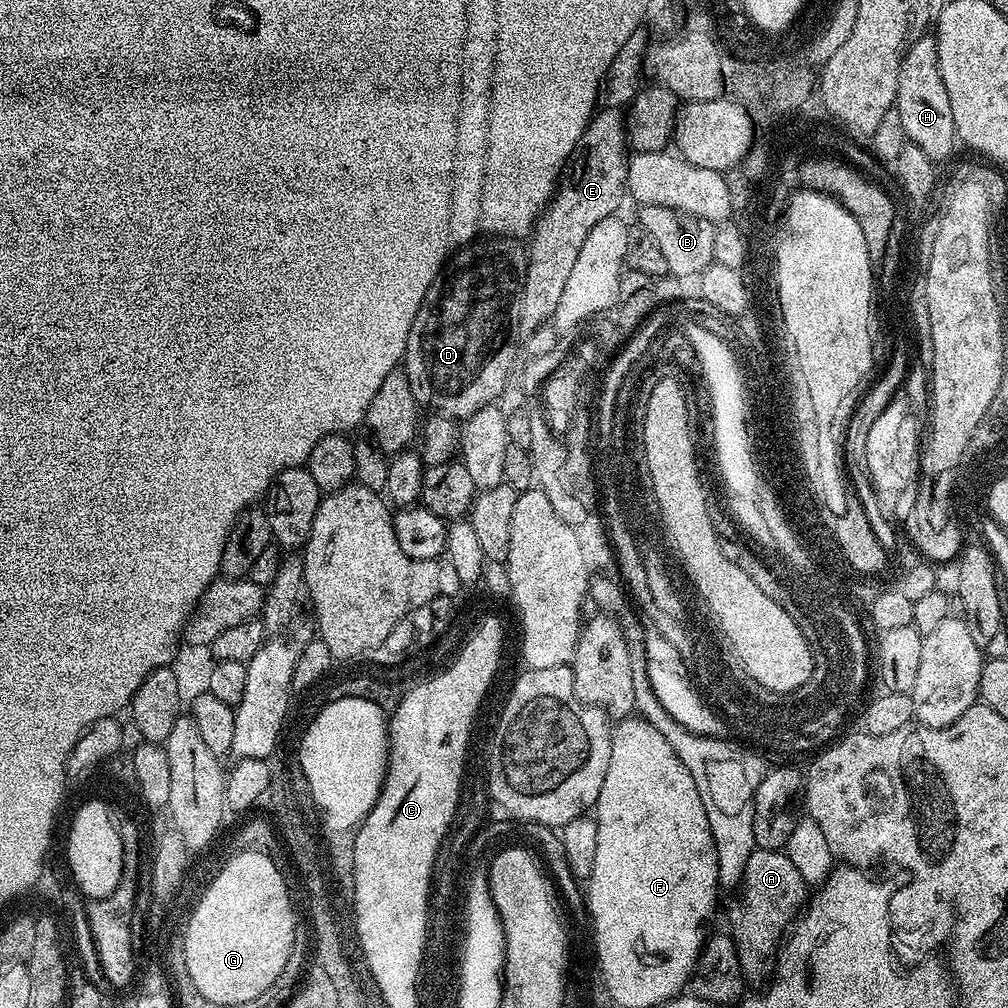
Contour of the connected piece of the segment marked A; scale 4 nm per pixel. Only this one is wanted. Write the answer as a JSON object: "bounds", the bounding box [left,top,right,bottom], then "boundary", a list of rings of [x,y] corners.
{"bounds":[727,848,810,986],"boundary":[[[757,848],[746,862],[738,895],[740,897],[728,908],[727,931],[736,943],[738,962],[742,966],[745,981],[749,985],[760,986],[766,978],[771,977],[782,941],[805,907],[810,888],[805,884],[802,874],[798,874],[794,862],[790,862],[787,851]]]}

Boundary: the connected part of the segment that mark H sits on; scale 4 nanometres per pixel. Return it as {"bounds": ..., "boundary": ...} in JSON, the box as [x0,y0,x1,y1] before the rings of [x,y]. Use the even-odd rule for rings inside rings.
{"bounds":[894,35,957,162],"boundary":[[[935,35],[920,36],[902,58],[894,106],[898,110],[898,118],[902,118],[902,130],[907,143],[922,146],[922,150],[926,150],[934,162],[946,159],[952,147],[957,147],[954,114],[950,114],[950,97],[946,95],[946,82],[942,82],[942,70],[938,66]]]}

